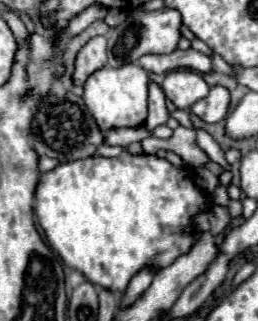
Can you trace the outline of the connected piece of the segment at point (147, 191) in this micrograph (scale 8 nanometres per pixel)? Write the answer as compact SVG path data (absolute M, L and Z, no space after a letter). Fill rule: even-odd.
M121 152L117 158L83 158L69 164L61 164L45 172L37 184L37 220L43 228L47 242L63 262L81 272L89 282L99 288L123 294L129 280L143 268L159 272L173 264L181 254L189 252L201 238L195 230L193 218L209 212L209 200L195 184L195 174L189 168L173 166L163 158L151 154L127 154Z

